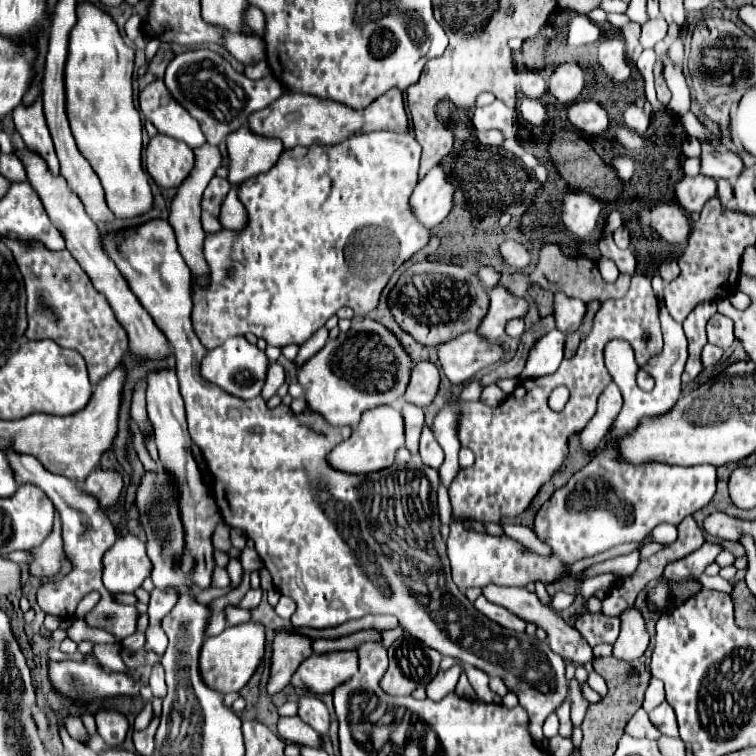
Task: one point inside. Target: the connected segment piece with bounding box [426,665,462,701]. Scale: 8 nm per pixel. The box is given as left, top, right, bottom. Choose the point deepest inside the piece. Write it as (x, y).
(444, 683)

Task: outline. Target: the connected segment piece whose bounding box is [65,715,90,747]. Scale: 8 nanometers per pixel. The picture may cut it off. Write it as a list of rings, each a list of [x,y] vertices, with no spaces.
[[[67,715],[65,717],[66,729],[68,729],[68,733],[70,733],[70,737],[72,739],[76,739],[78,743],[82,743],[82,745],[86,745],[88,747],[88,743],[90,743],[90,737],[86,735],[86,729],[84,729],[84,725],[82,725],[82,721],[76,715]]]

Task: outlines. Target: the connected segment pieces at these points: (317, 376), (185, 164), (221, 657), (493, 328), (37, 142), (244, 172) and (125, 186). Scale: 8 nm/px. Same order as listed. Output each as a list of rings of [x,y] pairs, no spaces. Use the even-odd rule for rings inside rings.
[[[364,317],[354,319],[348,333],[330,339],[324,349],[306,361],[298,369],[298,383],[304,387],[306,405],[322,415],[328,425],[348,425],[354,429],[366,409],[402,403],[410,367],[410,357],[398,339],[382,323]]]
[[[156,135],[146,147],[146,171],[160,187],[178,187],[192,169],[192,149],[172,137]]]
[[[254,621],[244,623],[244,625],[226,627],[220,635],[208,637],[204,641],[202,649],[200,649],[200,675],[202,675],[202,681],[210,689],[220,691],[222,695],[238,693],[248,683],[248,679],[252,677],[256,667],[260,665],[260,661],[264,657],[264,643],[266,643],[264,627],[254,623]]]
[[[494,287],[488,293],[488,313],[486,317],[480,321],[476,333],[482,339],[494,341],[498,337],[504,335],[504,325],[514,319],[514,317],[524,317],[526,315],[526,301],[512,297],[510,293],[506,293],[506,289],[502,287]]]
[[[38,97],[32,105],[18,105],[12,111],[12,121],[16,131],[22,135],[24,143],[36,153],[40,153],[48,163],[50,171],[58,175],[58,157],[54,153],[54,143],[52,143],[48,125],[44,121],[42,99]]]
[[[240,127],[226,137],[226,149],[228,181],[232,185],[238,185],[244,179],[272,167],[284,147],[280,147],[276,139],[260,139],[258,135],[252,135],[252,131],[248,131],[246,127]]]
[[[90,1],[76,5],[78,21],[70,31],[68,41],[68,59],[64,67],[64,85],[66,85],[66,113],[70,121],[72,135],[76,145],[92,165],[94,173],[100,177],[100,183],[106,191],[106,203],[110,211],[120,217],[138,217],[152,207],[149,176],[142,169],[142,133],[144,125],[132,103],[132,73],[134,73],[134,51],[125,45],[116,21],[100,7]]]

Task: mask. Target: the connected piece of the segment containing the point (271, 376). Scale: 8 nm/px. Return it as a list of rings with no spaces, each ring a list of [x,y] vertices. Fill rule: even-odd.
[[[272,363],[272,365],[268,367],[266,381],[264,381],[264,387],[262,387],[262,399],[268,401],[282,383],[284,383],[284,369],[282,369],[278,363]]]

